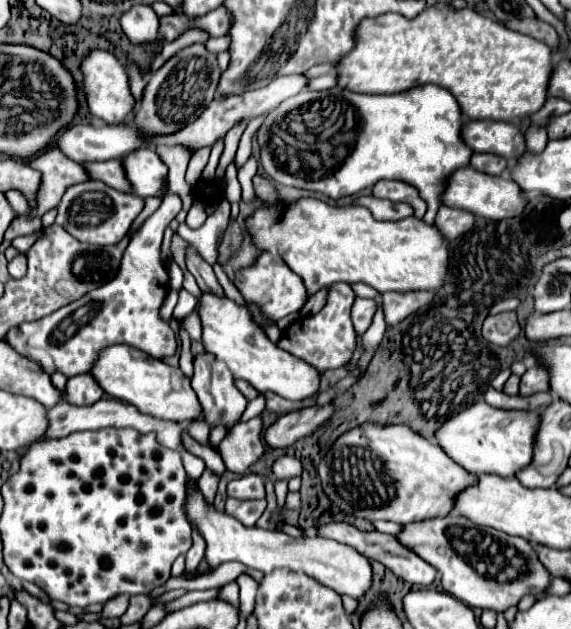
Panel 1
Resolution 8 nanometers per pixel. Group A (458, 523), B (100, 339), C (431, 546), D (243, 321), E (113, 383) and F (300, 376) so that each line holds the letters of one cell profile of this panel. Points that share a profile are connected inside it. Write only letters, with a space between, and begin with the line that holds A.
A C
B
D F
E

